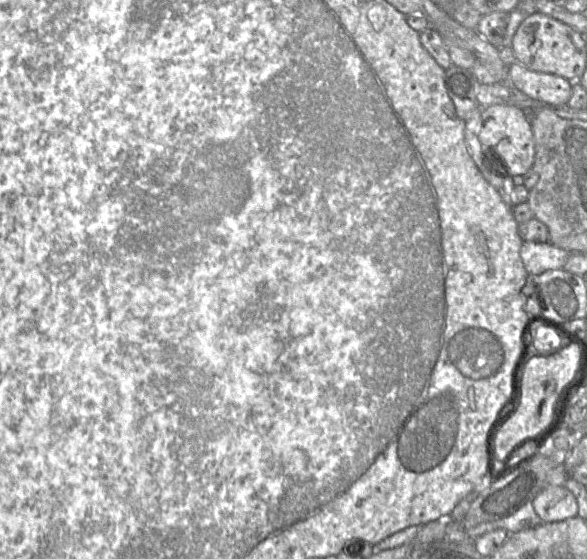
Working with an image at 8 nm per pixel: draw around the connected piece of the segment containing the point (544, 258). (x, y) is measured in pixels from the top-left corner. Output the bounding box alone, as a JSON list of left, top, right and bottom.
[520,241,571,276]

